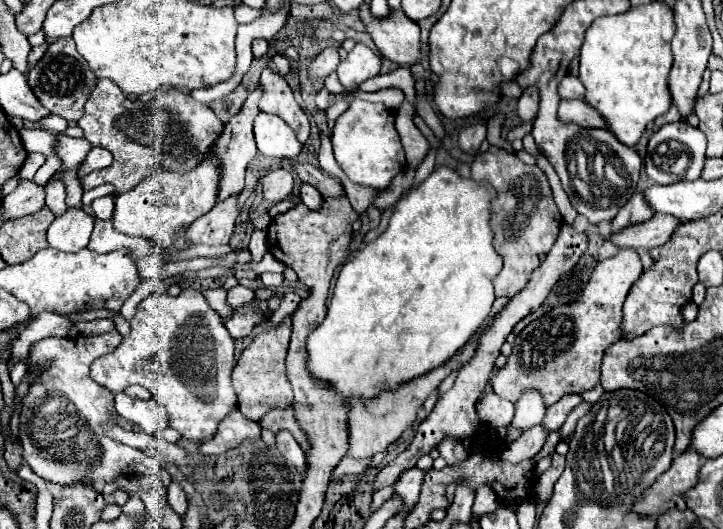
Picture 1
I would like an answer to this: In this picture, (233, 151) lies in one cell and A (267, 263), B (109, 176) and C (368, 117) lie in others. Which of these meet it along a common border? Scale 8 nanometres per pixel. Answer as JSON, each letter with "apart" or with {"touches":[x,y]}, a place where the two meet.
{"A":"apart","B":{"touches":[219,138]},"C":"apart"}

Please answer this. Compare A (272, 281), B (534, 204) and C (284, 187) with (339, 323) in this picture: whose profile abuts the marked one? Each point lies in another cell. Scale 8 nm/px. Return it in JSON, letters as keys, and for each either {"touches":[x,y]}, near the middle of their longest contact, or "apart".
{"A":"apart","B":{"touches":[491,230]},"C":"apart"}

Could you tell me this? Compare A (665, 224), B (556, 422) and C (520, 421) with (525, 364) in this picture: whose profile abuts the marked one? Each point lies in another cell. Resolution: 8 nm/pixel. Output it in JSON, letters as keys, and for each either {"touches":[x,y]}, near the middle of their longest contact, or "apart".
{"A":{"touches":[629,247]},"B":{"touches":[562,397]},"C":{"touches":[533,390]}}

